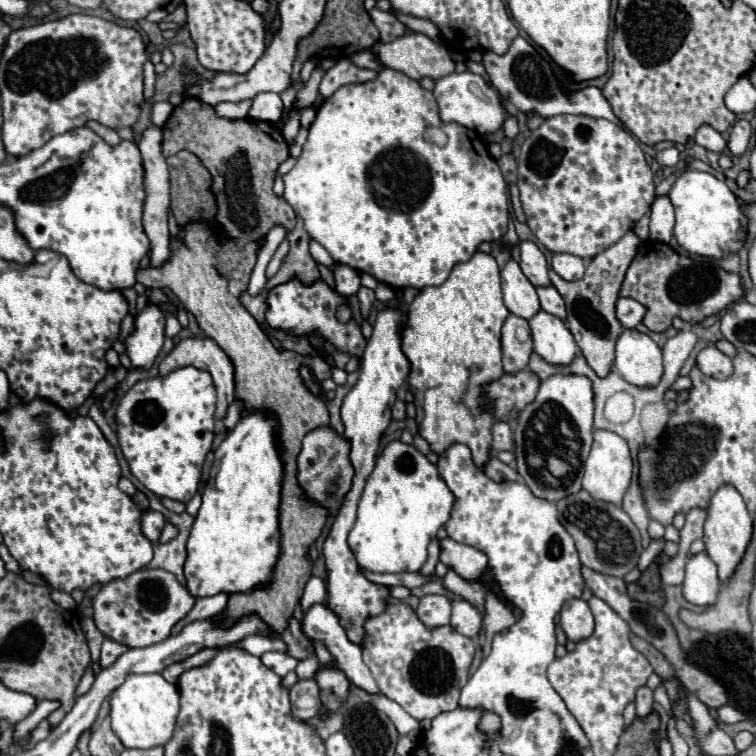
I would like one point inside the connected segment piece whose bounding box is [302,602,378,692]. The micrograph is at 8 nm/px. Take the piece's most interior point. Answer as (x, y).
(319, 624)

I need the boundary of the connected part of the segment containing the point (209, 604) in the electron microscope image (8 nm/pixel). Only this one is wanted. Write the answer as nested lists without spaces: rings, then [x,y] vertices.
[[[220,592],[220,594],[214,594],[214,596],[208,596],[208,598],[198,598],[196,600],[196,606],[192,608],[192,612],[174,626],[172,634],[178,634],[188,622],[194,622],[194,620],[204,620],[204,618],[210,618],[210,616],[216,616],[220,614],[224,608],[226,608],[226,602],[228,602],[228,594]]]

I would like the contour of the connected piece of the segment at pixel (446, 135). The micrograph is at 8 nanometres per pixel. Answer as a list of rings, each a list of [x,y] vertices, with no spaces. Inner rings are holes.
[[[384,68],[378,72],[376,80],[364,82],[364,84],[348,84],[336,90],[330,98],[322,102],[322,106],[316,112],[316,120],[310,126],[308,140],[302,146],[302,154],[298,156],[296,166],[284,176],[284,198],[294,208],[294,212],[304,220],[304,228],[312,240],[322,244],[328,254],[338,264],[346,264],[358,272],[366,272],[374,276],[378,282],[388,284],[392,288],[426,288],[426,286],[440,286],[450,270],[472,258],[472,254],[478,250],[482,242],[496,242],[506,234],[508,226],[508,184],[496,164],[496,160],[490,156],[488,148],[484,146],[480,134],[474,130],[468,130],[464,126],[448,126],[438,116],[438,106],[430,90],[424,90],[416,80],[408,78],[402,72]]]

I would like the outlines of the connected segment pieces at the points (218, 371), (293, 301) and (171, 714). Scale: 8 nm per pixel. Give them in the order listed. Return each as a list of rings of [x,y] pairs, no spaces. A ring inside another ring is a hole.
[[[208,336],[196,338],[182,338],[172,348],[170,354],[160,362],[160,374],[168,374],[180,366],[194,364],[196,368],[206,368],[214,378],[214,386],[218,392],[216,402],[216,418],[226,416],[226,408],[234,402],[234,364],[226,356],[226,352]]]
[[[290,280],[286,284],[276,286],[268,294],[268,312],[266,320],[272,328],[282,328],[290,330],[294,334],[312,334],[318,332],[322,334],[330,344],[334,344],[338,350],[344,350],[352,356],[362,356],[366,348],[366,340],[354,320],[348,324],[342,324],[336,320],[336,310],[340,304],[346,304],[346,298],[340,296],[336,290],[332,290],[324,280],[314,282],[312,286],[302,286],[298,280]]]
[[[128,674],[128,678],[110,696],[112,730],[126,748],[164,746],[176,728],[178,710],[178,688],[166,682],[162,674]]]

